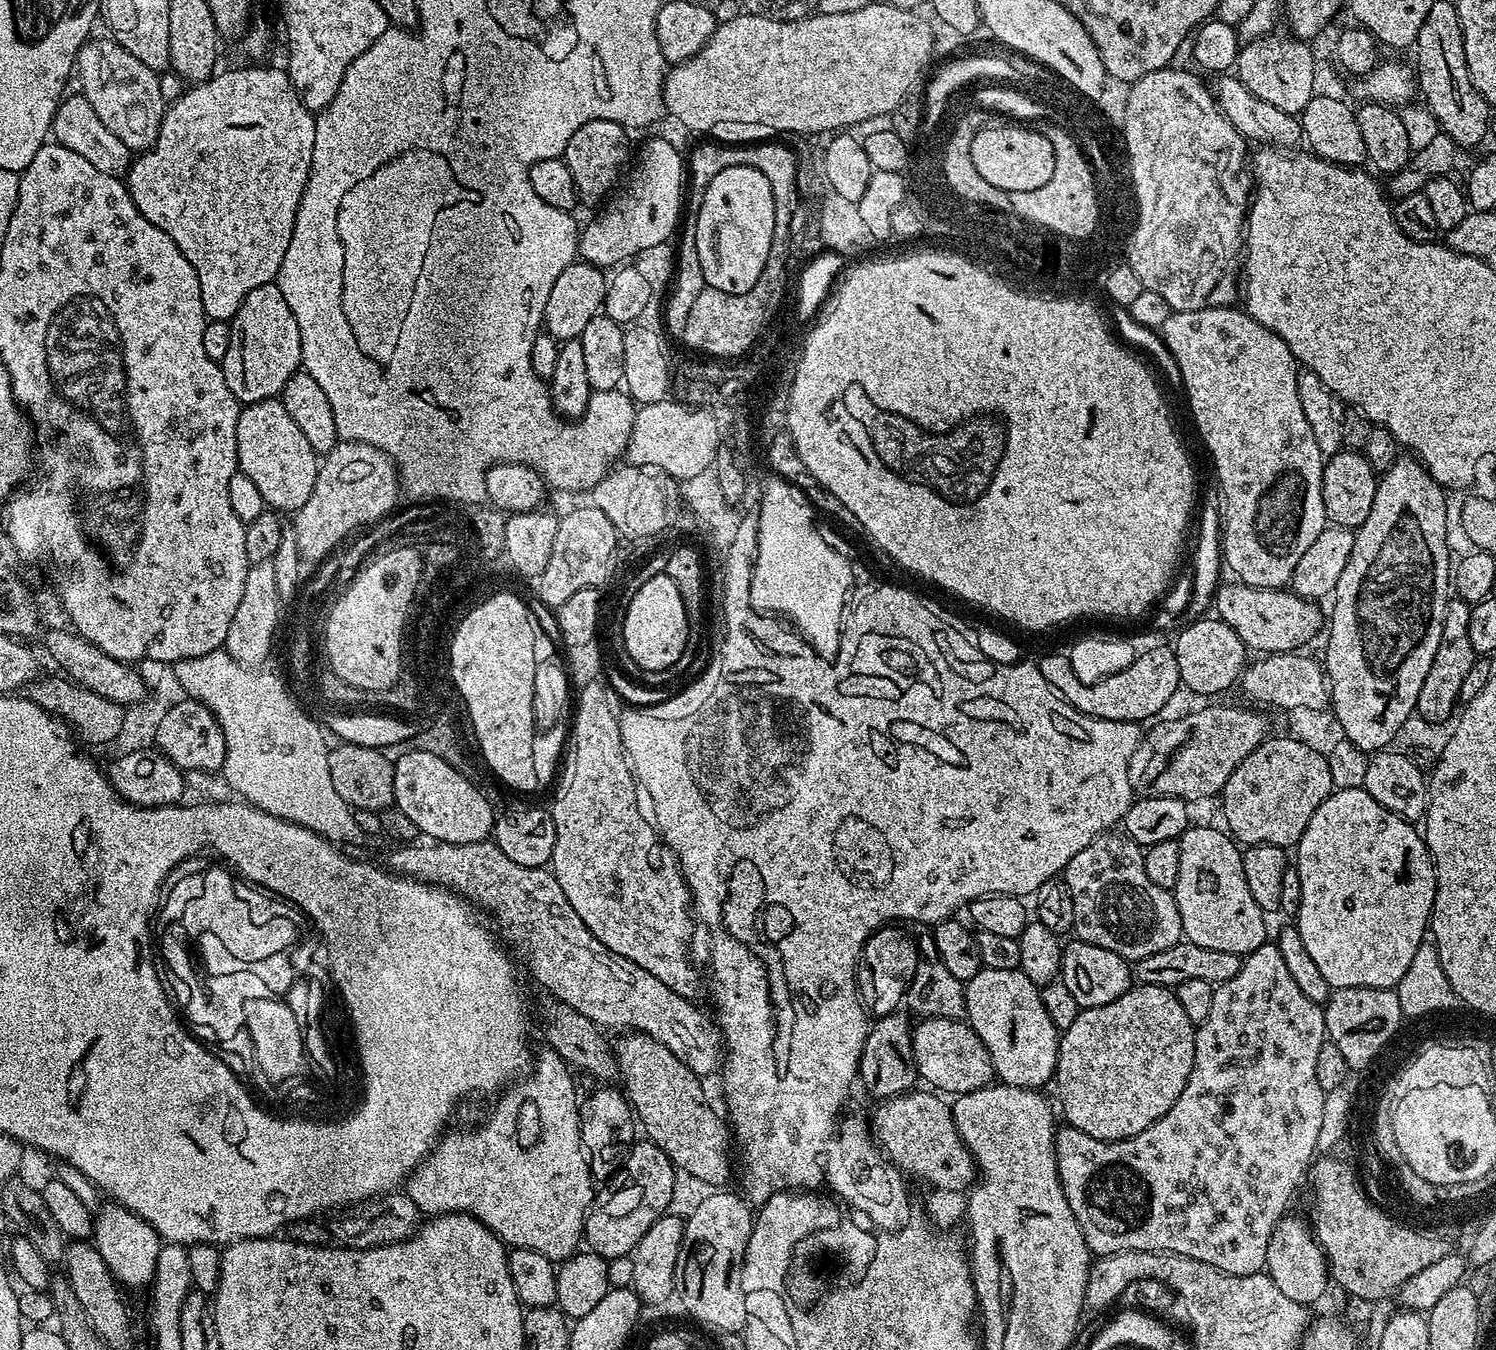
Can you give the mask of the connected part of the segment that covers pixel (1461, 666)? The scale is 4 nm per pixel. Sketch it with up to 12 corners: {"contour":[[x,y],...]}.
{"contour":[[1448,601],[1442,638],[1418,716],[1453,719],[1462,681],[1478,659],[1470,646],[1471,604]]}

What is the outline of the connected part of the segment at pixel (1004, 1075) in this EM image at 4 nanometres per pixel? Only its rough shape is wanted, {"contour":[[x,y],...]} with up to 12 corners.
{"contour":[[1019,968],[965,983],[995,1079],[1043,1089],[1061,1033]]}

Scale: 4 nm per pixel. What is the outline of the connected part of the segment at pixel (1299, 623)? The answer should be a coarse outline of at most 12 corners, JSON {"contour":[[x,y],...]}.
{"contour":[[1224,582],[1214,612],[1256,654],[1303,649],[1326,624],[1284,588]]}

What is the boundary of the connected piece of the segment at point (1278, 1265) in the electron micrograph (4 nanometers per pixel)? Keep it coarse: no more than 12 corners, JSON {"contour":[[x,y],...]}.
{"contour":[[1285,1214],[1266,1274],[1312,1306],[1330,1288],[1328,1259],[1307,1219]]}

